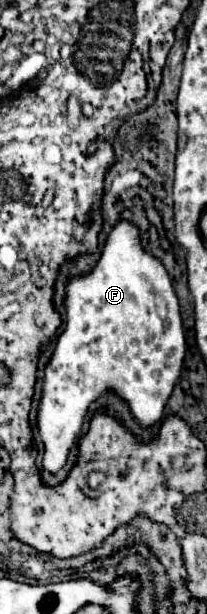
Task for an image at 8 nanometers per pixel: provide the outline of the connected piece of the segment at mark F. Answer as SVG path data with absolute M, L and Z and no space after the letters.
M128 210L122 212L120 224L110 232L106 240L106 254L102 250L96 270L88 276L74 278L68 282L64 304L66 328L56 342L50 364L46 366L42 402L38 408L38 430L44 442L42 466L52 474L64 466L68 450L76 444L88 406L108 388L116 390L128 402L134 418L142 426L156 424L162 418L164 404L180 376L186 352L180 306L172 282L160 260L142 250L138 242L138 228L130 224Z

